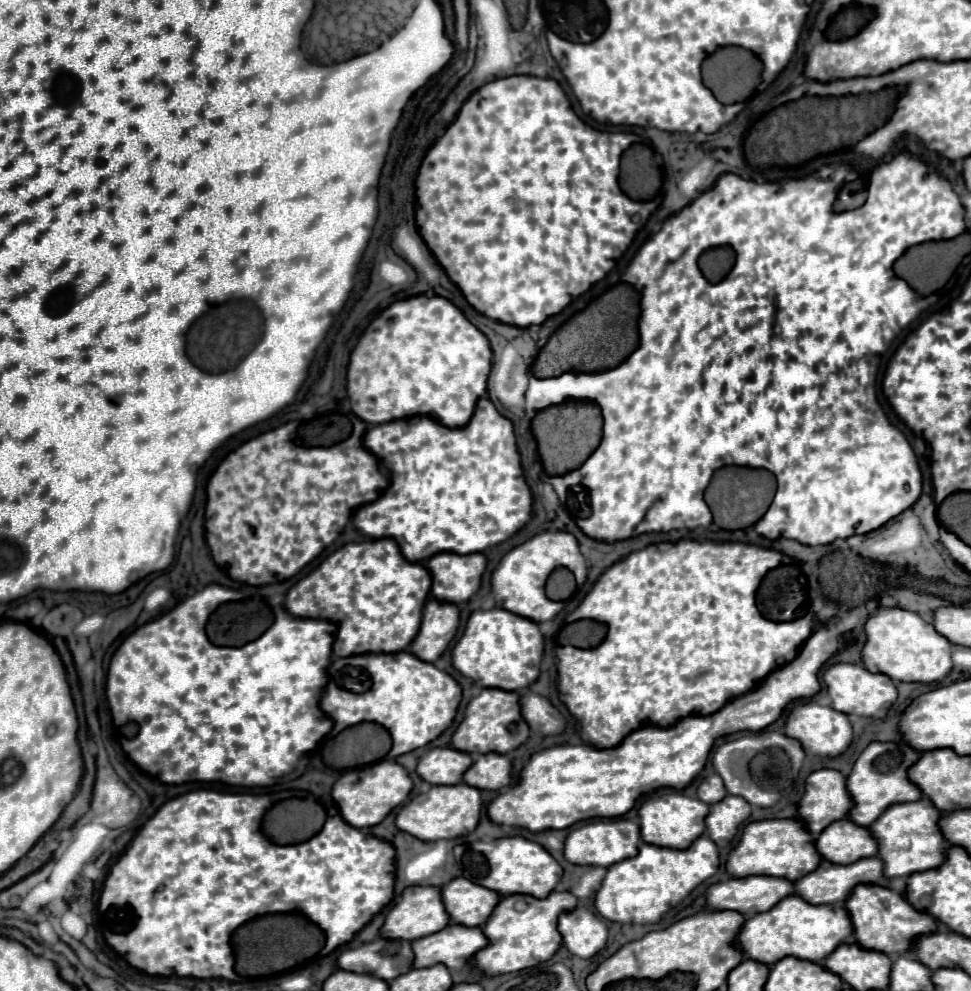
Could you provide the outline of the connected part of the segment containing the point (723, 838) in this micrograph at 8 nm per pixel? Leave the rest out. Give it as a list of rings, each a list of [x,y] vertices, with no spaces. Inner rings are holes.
[[[726,795],[722,801],[710,805],[710,813],[706,817],[706,831],[708,837],[718,845],[726,847],[742,821],[746,821],[750,815],[750,805],[736,795]]]

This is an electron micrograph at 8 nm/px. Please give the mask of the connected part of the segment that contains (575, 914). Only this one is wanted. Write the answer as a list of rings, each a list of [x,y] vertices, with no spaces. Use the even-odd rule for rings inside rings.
[[[580,905],[560,915],[558,931],[568,951],[582,959],[596,955],[606,945],[606,939],[608,939],[606,923],[598,919],[592,911]]]

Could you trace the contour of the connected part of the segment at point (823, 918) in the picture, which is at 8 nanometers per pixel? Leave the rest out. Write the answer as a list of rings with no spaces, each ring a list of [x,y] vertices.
[[[788,895],[778,901],[770,911],[748,917],[736,935],[734,947],[740,949],[746,957],[774,965],[784,957],[798,957],[812,963],[822,963],[842,941],[852,935],[852,923],[842,905],[810,905],[798,895]]]

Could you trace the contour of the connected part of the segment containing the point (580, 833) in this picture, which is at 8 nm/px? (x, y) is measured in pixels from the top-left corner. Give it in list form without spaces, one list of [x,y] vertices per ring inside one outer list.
[[[612,819],[612,821],[592,821],[582,827],[576,827],[570,831],[564,843],[564,855],[570,863],[576,865],[600,865],[610,867],[612,863],[618,863],[622,859],[634,857],[638,853],[638,823],[628,819]]]

